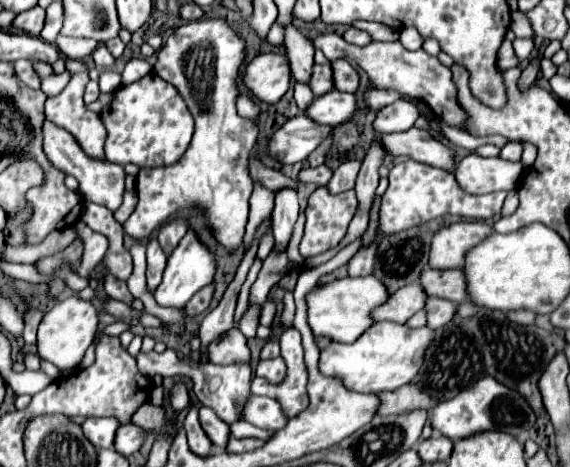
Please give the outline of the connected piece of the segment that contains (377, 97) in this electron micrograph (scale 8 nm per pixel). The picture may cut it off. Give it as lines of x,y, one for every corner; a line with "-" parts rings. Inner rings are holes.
370,88
368,90
368,94
366,94
366,100
368,100
368,106
370,108
382,108
382,106
388,106
388,104
392,104
394,100
398,100
398,98
402,98
402,96
398,96
396,92
392,92
392,90
378,90
378,88

